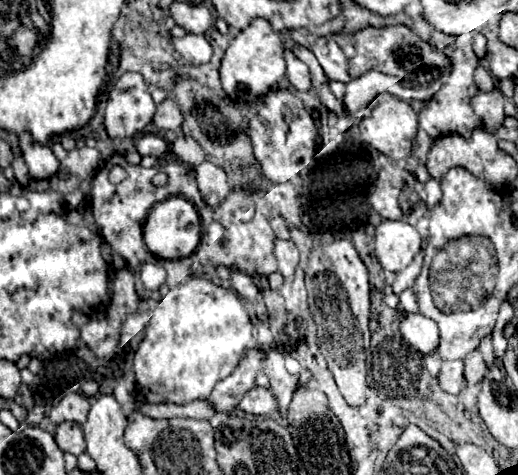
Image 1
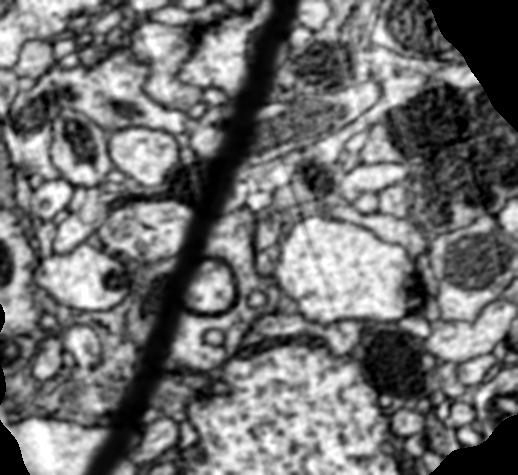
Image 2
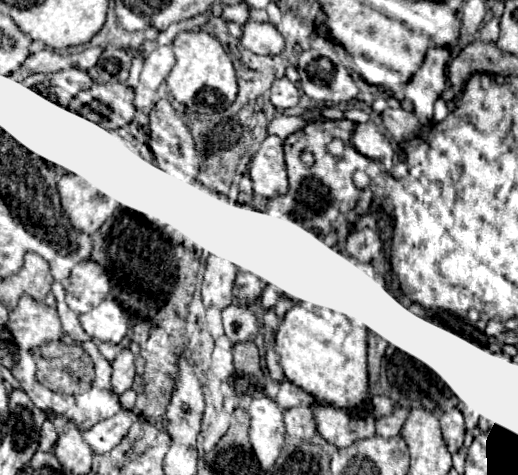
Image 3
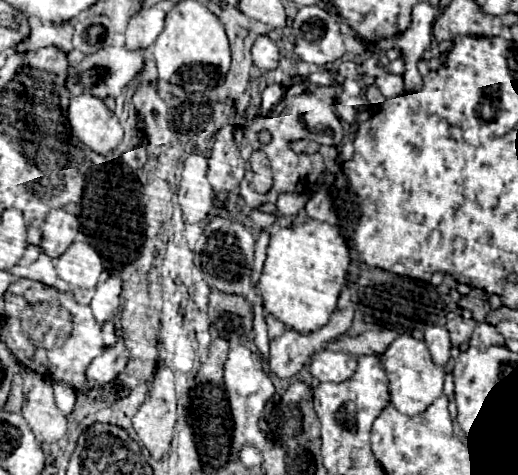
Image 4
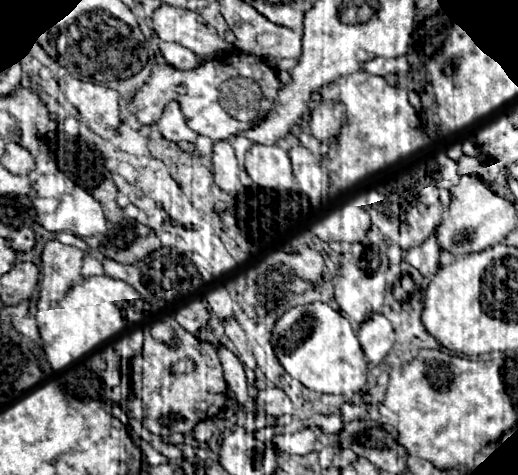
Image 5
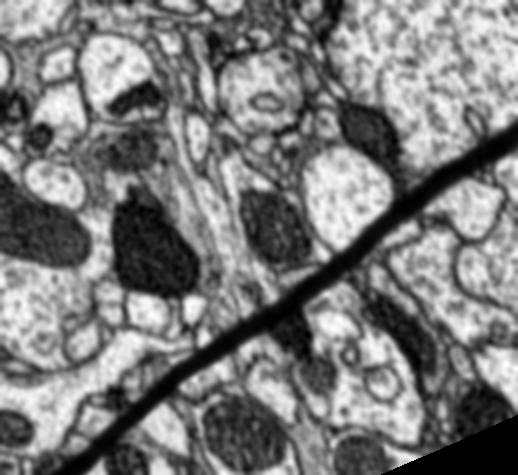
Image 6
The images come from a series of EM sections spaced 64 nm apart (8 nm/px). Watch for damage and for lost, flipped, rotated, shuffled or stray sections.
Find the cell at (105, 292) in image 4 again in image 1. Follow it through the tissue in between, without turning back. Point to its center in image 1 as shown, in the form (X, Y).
(421, 331)

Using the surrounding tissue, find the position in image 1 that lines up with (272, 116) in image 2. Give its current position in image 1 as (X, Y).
(351, 314)

